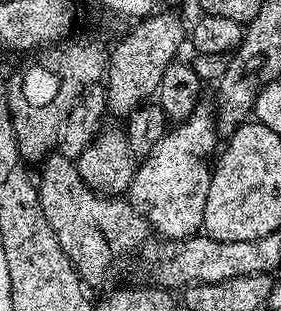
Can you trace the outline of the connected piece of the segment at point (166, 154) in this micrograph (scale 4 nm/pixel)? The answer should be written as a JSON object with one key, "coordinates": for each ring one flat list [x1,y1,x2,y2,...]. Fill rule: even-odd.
{"coordinates":[[200,102,192,115,187,120,175,123,164,133,160,142,156,142,154,149,135,167,128,193,130,205,147,220,157,235,158,232,162,235,159,237,172,241,199,235,204,218,204,202,208,202,212,157,215,155,214,143,218,139,220,136,216,131,216,113,209,103]]}

